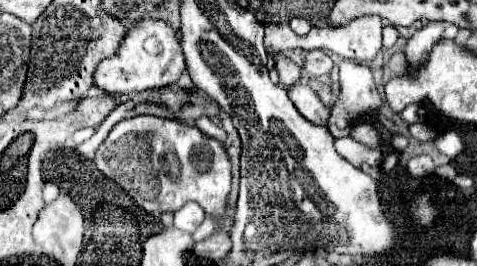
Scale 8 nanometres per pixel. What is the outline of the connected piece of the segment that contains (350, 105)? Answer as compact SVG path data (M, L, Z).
M343 60L339 66L339 84L341 96L329 118L329 130L335 138L347 136L355 118L379 110L381 106L381 96L375 88L369 66Z

